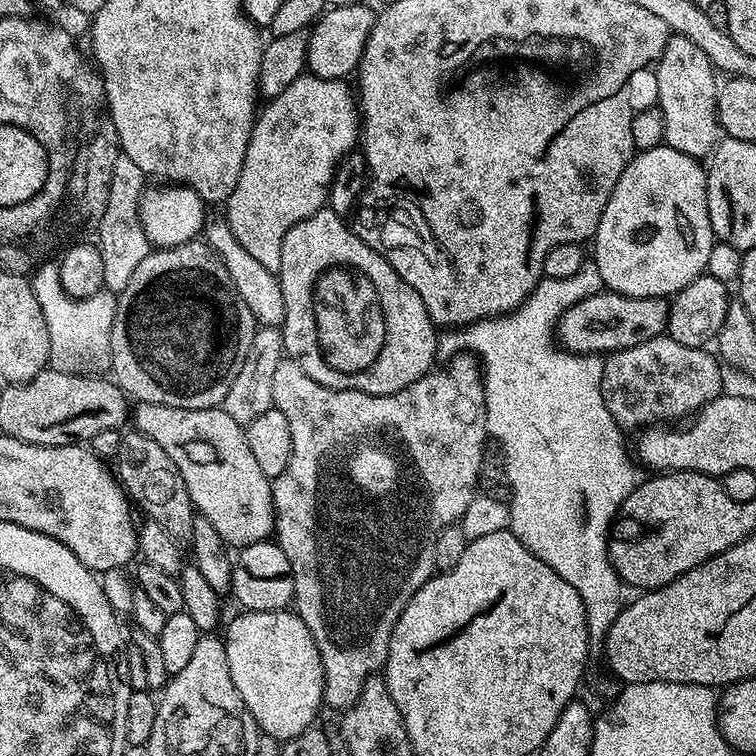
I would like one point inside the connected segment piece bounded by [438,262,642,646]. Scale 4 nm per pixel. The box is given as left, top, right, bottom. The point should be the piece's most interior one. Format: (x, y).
(571, 474)

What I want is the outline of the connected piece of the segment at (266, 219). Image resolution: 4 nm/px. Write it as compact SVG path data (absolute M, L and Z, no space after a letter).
M303 74L296 81L291 82L290 86L282 91L282 94L278 94L277 97L269 99L264 104L266 105L265 108L263 105L262 111L257 115L256 122L252 126L252 137L246 146L246 158L242 162L242 174L238 178L238 186L234 186L234 194L230 194L226 201L226 207L228 207L226 219L230 230L234 230L234 238L238 238L239 244L260 265L266 266L266 270L279 273L280 267L282 266L282 242L286 238L286 234L295 224L302 222L306 218L310 218L315 212L320 211L321 208L328 204L328 190L332 183L332 175L336 172L337 164L351 153L348 151L352 147L354 149L357 147L360 138L360 110L353 89L351 87L348 89L346 85L347 83L344 80L327 80L326 78L318 78L311 74Z

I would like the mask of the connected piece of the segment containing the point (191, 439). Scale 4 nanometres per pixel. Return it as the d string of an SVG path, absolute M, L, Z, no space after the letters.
M139 402L131 409L130 420L131 423L136 423L133 424L135 431L141 432L153 442L158 442L158 446L162 446L162 450L166 450L166 455L170 457L170 462L174 462L174 466L178 466L178 474L182 474L182 482L186 482L186 490L192 499L192 507L196 509L199 515L206 517L210 522L210 526L214 526L214 530L218 530L218 534L224 540L225 544L239 550L259 540L267 540L273 535L276 526L276 511L272 505L272 481L266 478L266 474L262 474L262 470L258 466L254 454L250 454L250 446L244 437L244 428L238 422L234 422L234 418L230 418L230 414L226 414L223 407L217 406L214 408L190 410L189 408L162 406L154 402Z

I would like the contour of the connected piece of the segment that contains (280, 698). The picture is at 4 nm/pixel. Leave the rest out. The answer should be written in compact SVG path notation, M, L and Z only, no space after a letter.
M292 610L278 612L239 613L228 624L228 632L223 633L226 662L230 666L230 678L242 694L242 702L246 702L246 710L254 718L261 733L272 736L281 742L292 740L306 729L317 723L316 715L324 704L324 671L322 658L310 630L306 630L306 622Z

